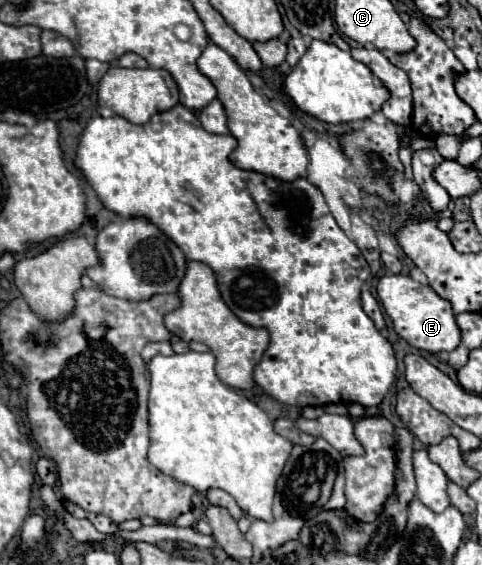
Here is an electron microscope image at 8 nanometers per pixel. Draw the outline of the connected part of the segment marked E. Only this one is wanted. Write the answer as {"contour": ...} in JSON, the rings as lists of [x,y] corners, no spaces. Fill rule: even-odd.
{"contour":[[[386,274],[378,282],[378,300],[392,318],[394,330],[414,348],[426,352],[452,352],[460,342],[460,330],[450,302],[438,296],[430,286],[420,286],[410,276]]]}

